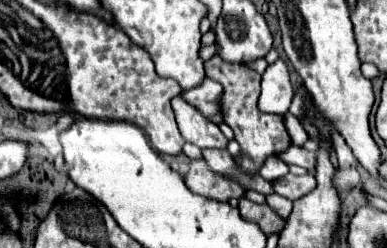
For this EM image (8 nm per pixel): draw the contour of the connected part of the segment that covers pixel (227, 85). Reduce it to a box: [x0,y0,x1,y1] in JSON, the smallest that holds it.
[206,56,290,174]

